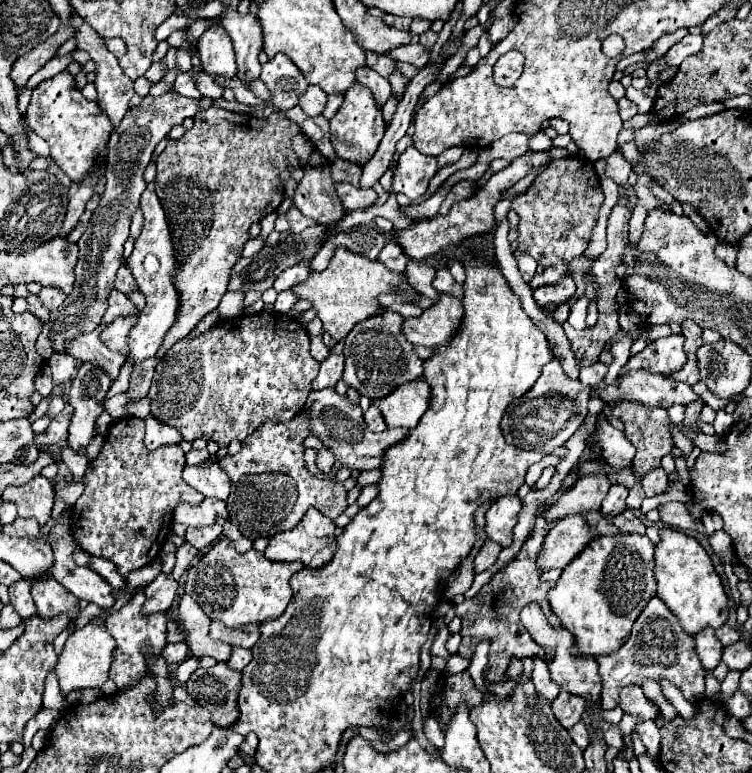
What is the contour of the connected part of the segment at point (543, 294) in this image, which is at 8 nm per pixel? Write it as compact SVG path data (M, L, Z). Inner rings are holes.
M563 275L559 283L555 283L555 285L541 285L539 289L533 291L533 297L535 297L535 301L541 307L545 307L549 301L553 301L553 303L565 303L573 295L575 295L575 283L573 283L571 275Z

